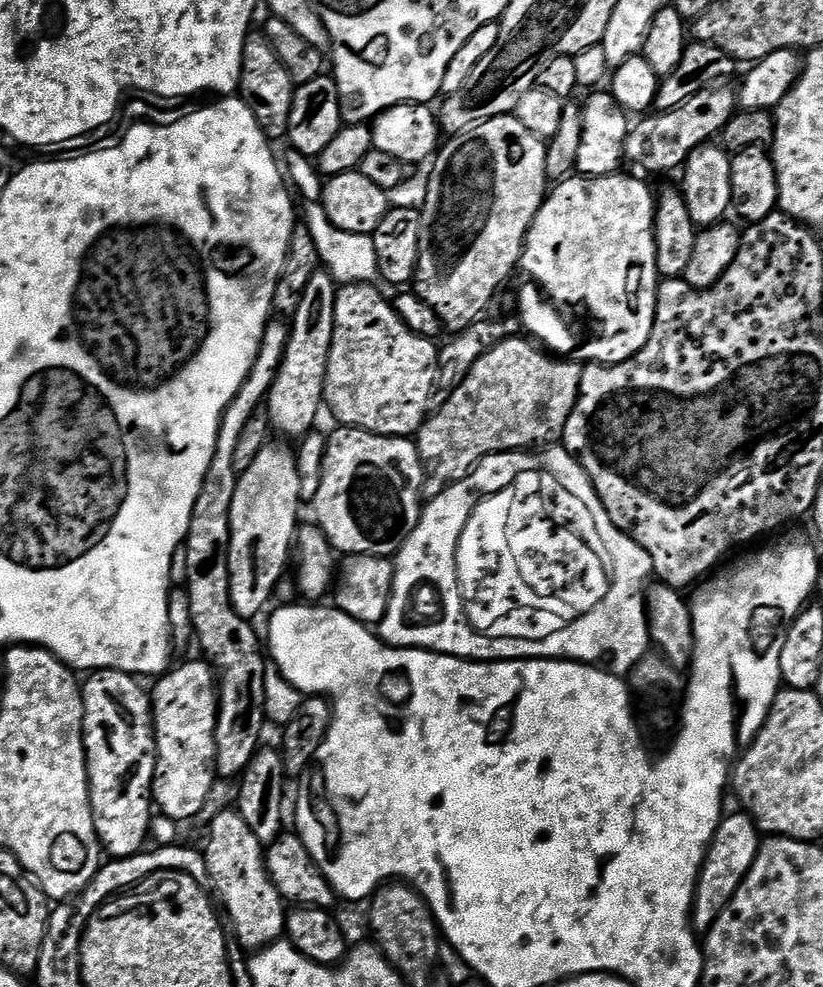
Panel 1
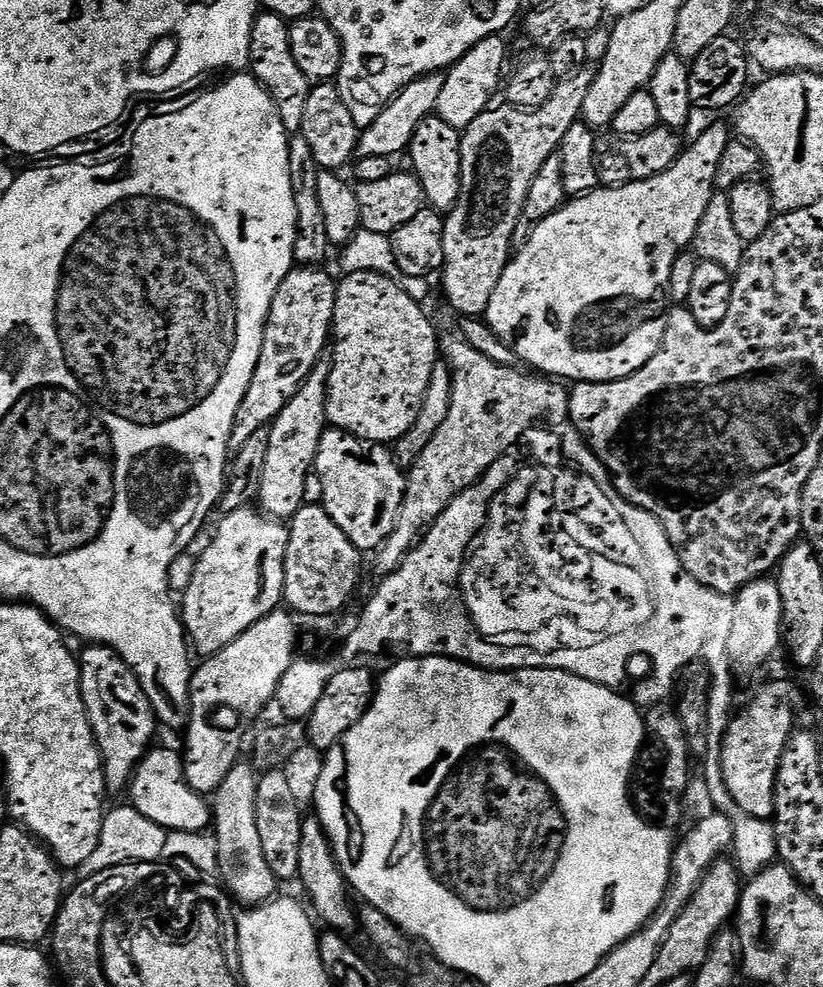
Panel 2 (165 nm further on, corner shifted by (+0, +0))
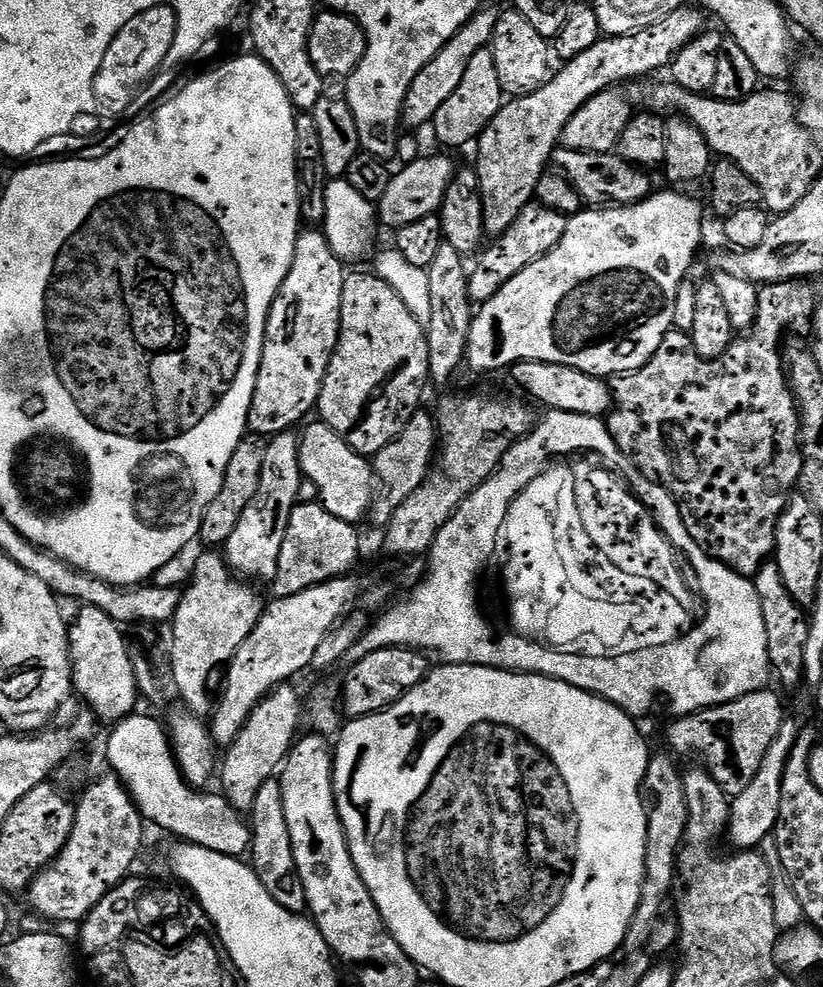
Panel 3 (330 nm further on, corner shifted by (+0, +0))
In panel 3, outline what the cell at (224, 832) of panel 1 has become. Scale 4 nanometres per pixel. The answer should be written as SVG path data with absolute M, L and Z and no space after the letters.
M285 682L263 696L242 726L238 738L227 745L225 752L228 753L225 756L223 753L222 763L218 768L218 784L224 787L221 788L222 794L230 802L230 806L241 814L251 813L254 798L258 798L262 782L273 779L281 771L288 753L298 739L302 728L302 696L292 686Z

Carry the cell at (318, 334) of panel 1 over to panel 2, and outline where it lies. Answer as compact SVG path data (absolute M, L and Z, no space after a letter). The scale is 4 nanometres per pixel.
M324 370L316 371L309 371L304 383L268 428L268 449L258 485L258 500L260 496L259 507L269 517L281 522L291 521L292 515L306 503L304 487L316 463L318 442L326 430L328 374Z

